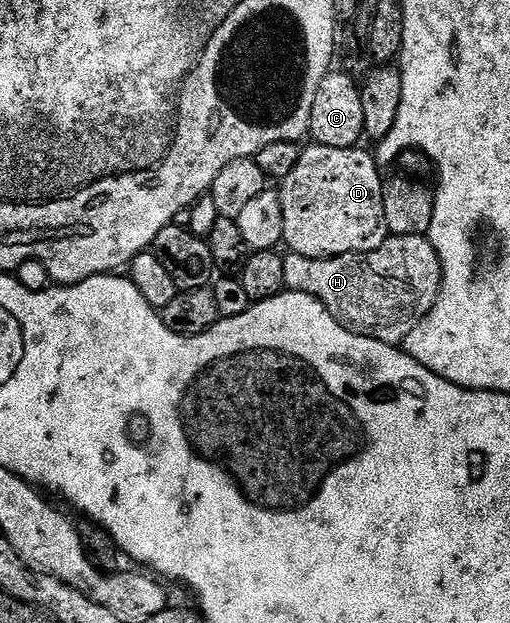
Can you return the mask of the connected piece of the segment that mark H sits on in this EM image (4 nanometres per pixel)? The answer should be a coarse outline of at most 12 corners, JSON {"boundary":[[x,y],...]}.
{"boundary":[[430,237],[288,253],[285,287],[399,346],[437,304]]}

